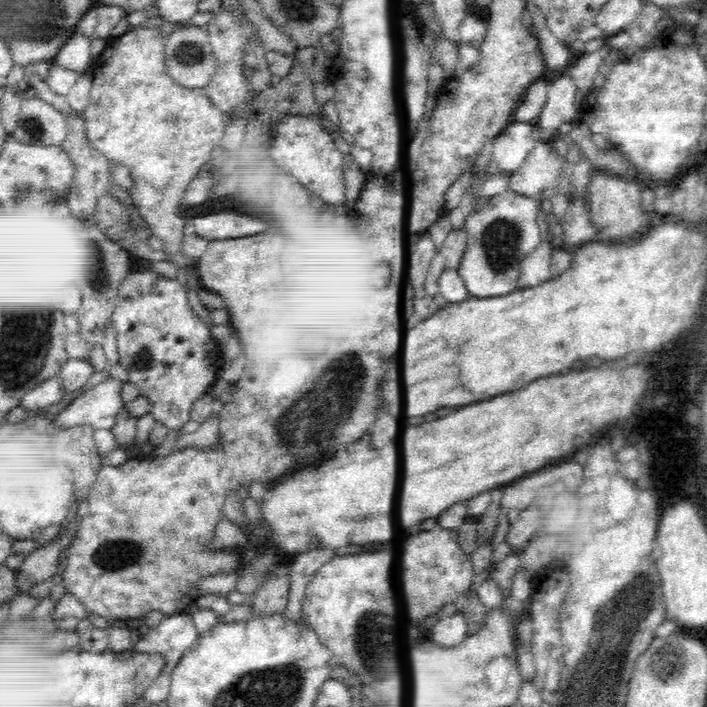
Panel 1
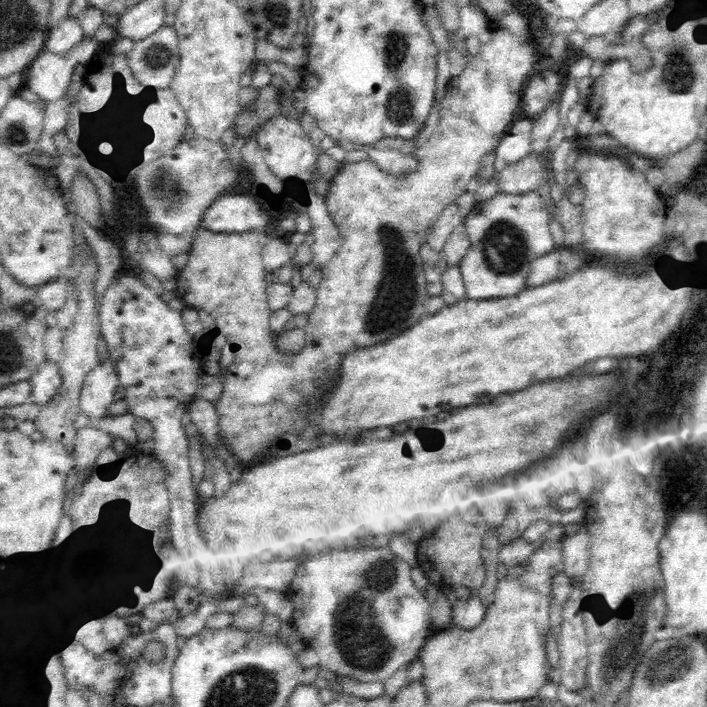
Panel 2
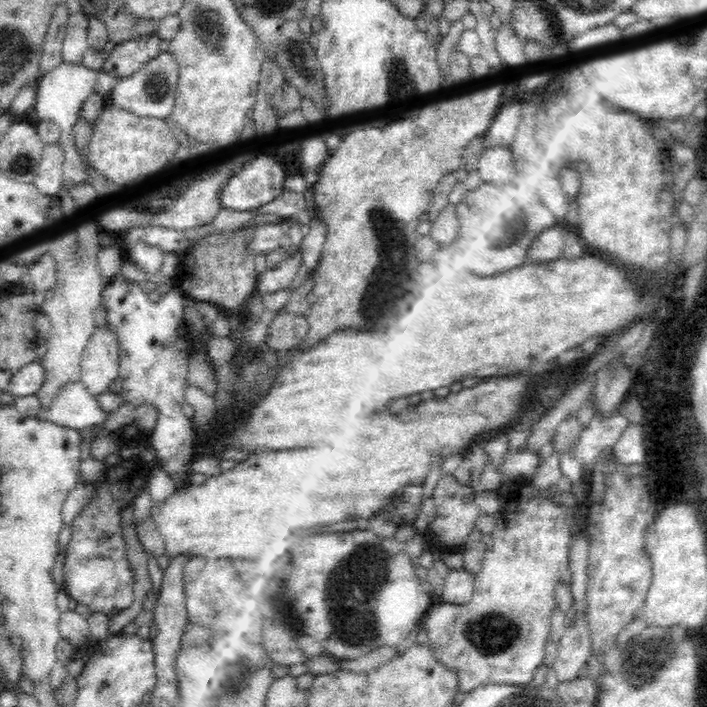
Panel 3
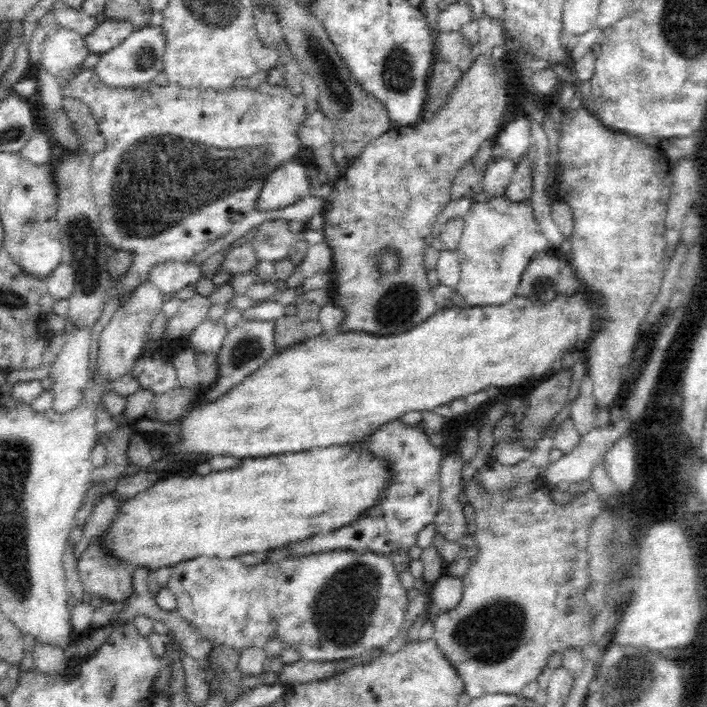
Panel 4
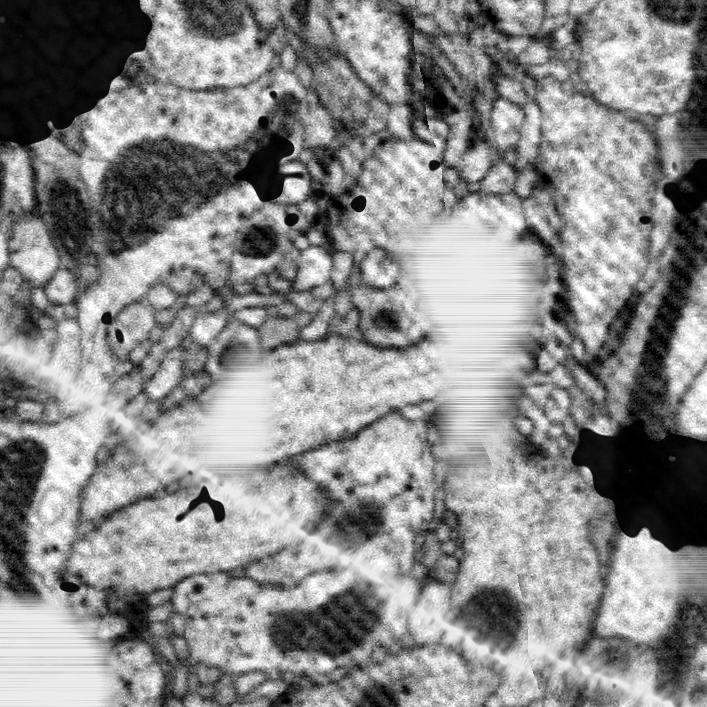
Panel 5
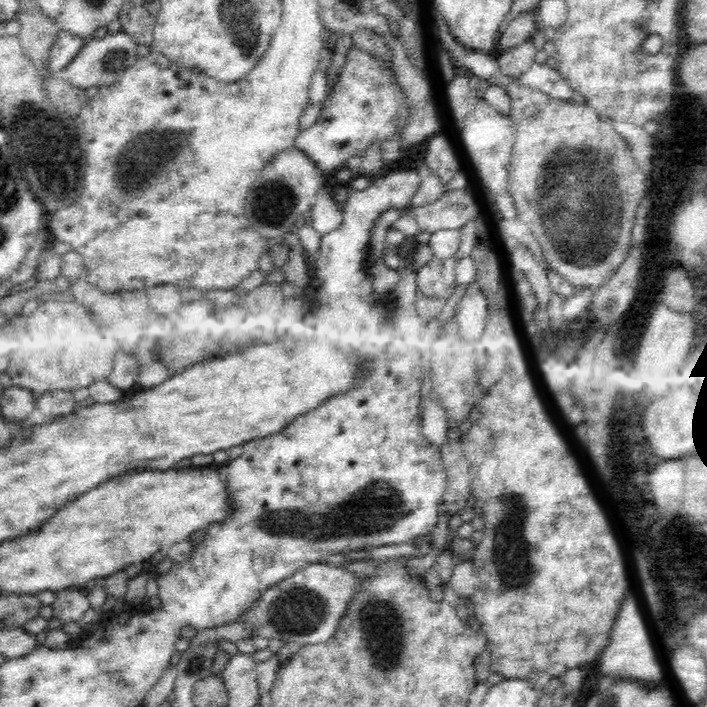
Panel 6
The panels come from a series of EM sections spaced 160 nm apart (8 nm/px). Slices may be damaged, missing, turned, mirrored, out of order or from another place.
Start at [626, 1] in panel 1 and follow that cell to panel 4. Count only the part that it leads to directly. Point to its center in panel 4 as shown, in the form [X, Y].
[579, 13]

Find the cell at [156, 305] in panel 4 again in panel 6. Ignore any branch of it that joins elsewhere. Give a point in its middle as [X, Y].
[118, 311]

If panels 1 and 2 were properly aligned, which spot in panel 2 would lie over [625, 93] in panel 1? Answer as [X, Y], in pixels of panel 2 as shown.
[628, 94]

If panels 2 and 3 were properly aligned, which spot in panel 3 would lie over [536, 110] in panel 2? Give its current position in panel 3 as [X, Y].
[530, 95]

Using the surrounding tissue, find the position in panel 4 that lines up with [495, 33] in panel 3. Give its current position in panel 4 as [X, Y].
[494, 5]

